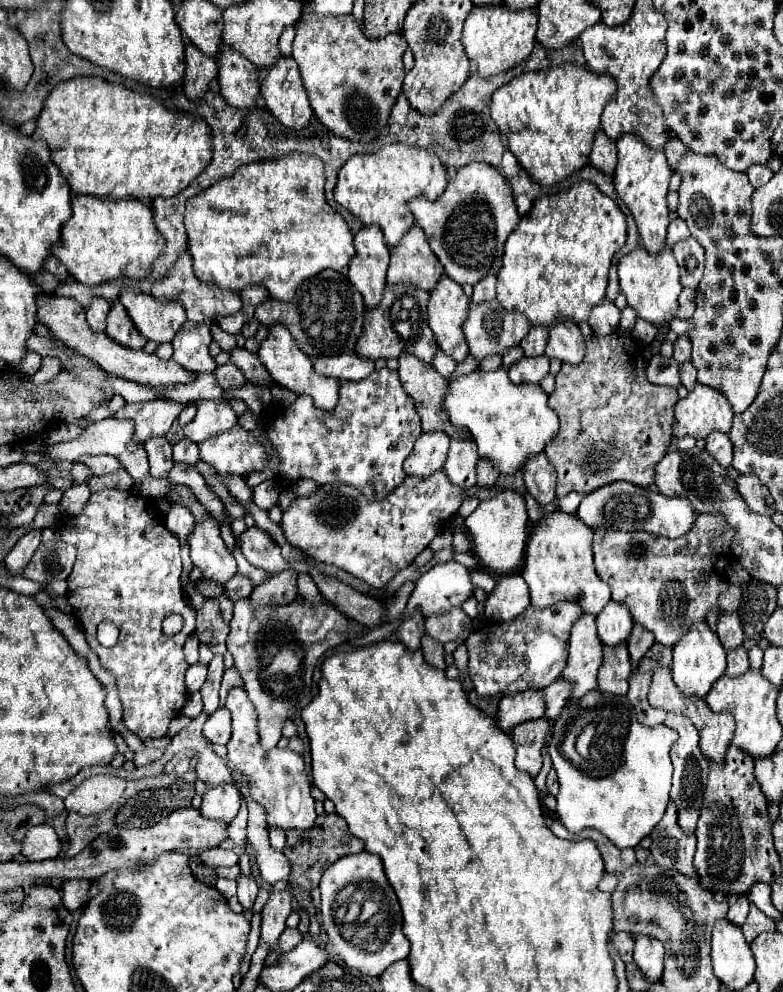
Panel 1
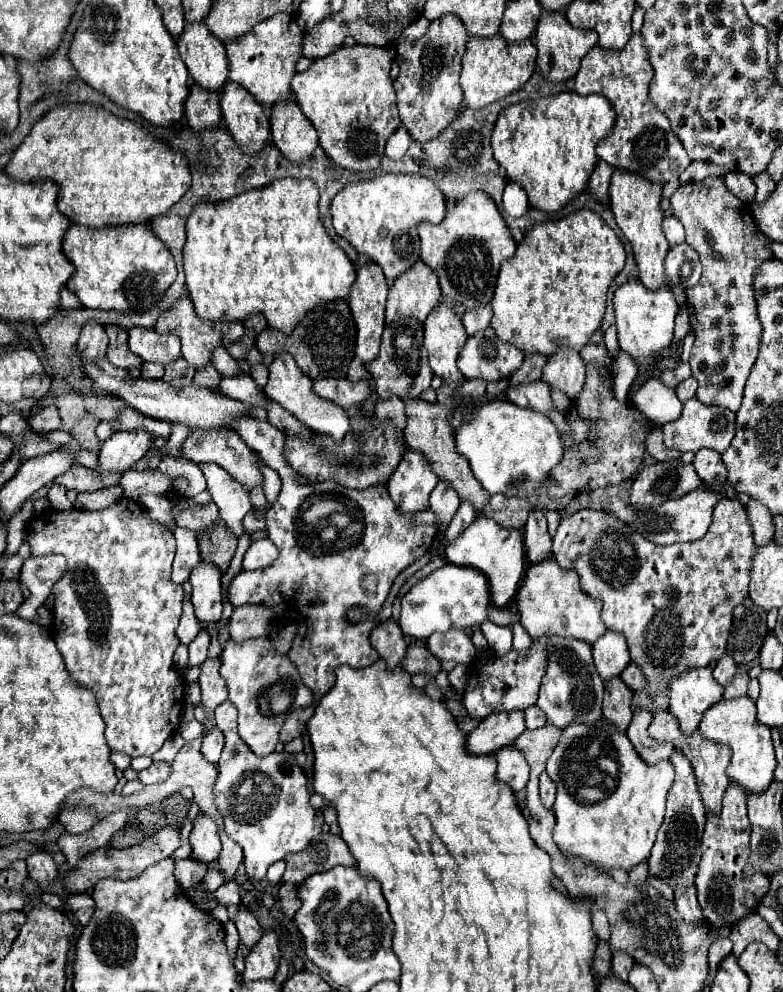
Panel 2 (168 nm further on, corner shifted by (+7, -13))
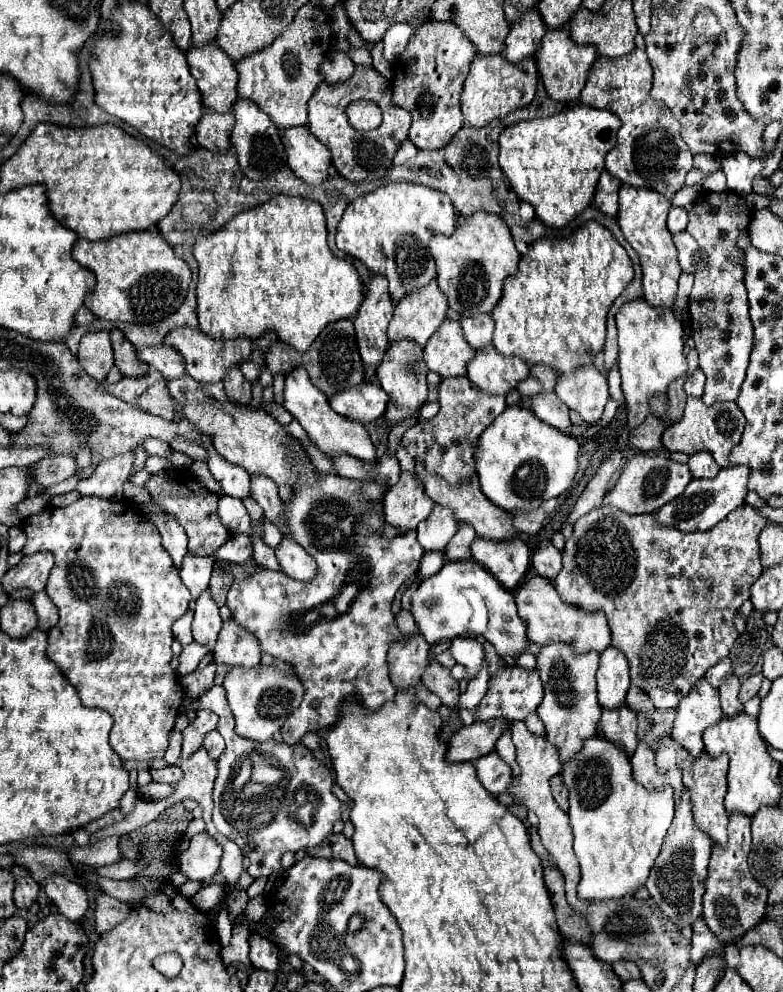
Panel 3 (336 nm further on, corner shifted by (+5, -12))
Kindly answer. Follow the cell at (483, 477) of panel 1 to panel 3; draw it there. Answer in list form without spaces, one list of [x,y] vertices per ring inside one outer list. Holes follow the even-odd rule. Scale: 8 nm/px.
[[[459,525],[459,531],[455,533],[455,537],[449,541],[447,549],[445,549],[445,557],[447,561],[463,561],[471,557],[471,541],[475,539],[475,529],[471,529],[471,525]]]

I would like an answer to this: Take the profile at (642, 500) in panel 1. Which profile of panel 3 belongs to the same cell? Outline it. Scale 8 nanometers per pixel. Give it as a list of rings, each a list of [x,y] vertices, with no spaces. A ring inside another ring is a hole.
[[[733,465],[727,469],[721,469],[717,477],[713,479],[691,479],[683,495],[663,505],[659,511],[655,511],[655,519],[661,525],[675,527],[679,531],[707,531],[715,527],[719,521],[723,521],[733,509],[741,507],[745,503],[747,495],[747,481],[749,481],[751,469],[747,465]]]

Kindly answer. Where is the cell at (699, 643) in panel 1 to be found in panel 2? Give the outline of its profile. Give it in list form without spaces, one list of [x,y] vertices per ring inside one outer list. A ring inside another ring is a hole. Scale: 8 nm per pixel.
[[[699,668],[699,670],[685,670],[685,674],[679,674],[669,682],[669,710],[679,720],[679,726],[683,734],[691,734],[697,730],[701,716],[707,708],[711,708],[717,702],[717,680],[713,678],[713,668]]]

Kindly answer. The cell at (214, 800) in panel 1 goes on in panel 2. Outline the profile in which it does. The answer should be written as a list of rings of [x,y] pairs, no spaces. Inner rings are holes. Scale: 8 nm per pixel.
[[[197,814],[193,820],[193,830],[189,834],[189,842],[193,848],[193,858],[199,862],[213,862],[217,860],[221,852],[221,840],[219,840],[219,826],[213,816],[209,814]]]

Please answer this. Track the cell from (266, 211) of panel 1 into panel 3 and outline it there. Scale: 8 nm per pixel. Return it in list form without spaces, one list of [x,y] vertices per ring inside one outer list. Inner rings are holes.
[[[275,195],[265,205],[239,213],[217,233],[201,237],[193,253],[199,263],[199,329],[213,339],[257,339],[267,331],[275,331],[281,341],[303,353],[323,327],[341,319],[351,319],[363,301],[363,289],[355,267],[329,251],[323,209],[309,199]]]

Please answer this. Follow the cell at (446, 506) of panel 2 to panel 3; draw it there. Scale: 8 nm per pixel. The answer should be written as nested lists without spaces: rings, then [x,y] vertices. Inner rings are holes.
[[[435,505],[431,515],[417,527],[417,541],[425,551],[443,553],[455,533],[457,533],[457,523],[455,517],[451,515],[451,509]]]

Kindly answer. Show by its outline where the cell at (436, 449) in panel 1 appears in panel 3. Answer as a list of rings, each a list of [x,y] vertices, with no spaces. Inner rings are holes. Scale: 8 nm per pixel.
[[[403,471],[399,483],[385,493],[383,505],[385,523],[399,529],[401,533],[413,531],[433,509],[433,501],[419,487],[417,479],[407,471]]]

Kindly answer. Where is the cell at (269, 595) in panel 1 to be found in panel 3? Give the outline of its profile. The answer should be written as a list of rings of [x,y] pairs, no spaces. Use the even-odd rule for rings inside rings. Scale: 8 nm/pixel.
[[[233,619],[225,621],[215,645],[213,661],[225,667],[243,667],[253,669],[261,661],[261,647],[259,641],[243,631]]]

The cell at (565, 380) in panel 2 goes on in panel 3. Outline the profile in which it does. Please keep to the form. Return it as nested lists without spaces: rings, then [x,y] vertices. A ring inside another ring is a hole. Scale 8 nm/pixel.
[[[587,365],[579,371],[559,375],[555,393],[583,421],[597,423],[609,399],[607,377],[601,371],[597,371],[595,365]]]

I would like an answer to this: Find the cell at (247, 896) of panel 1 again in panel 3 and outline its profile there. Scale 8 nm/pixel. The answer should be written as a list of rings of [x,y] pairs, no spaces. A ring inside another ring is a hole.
[[[251,935],[249,937],[249,945],[251,945],[251,953],[249,959],[253,963],[255,969],[263,969],[263,971],[279,971],[279,959],[277,959],[277,945],[273,945],[269,939],[261,937],[261,935]]]

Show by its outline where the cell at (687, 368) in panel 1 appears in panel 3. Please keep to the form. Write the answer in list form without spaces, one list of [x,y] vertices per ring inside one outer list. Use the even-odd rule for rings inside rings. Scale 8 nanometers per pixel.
[[[701,369],[693,371],[687,381],[685,381],[685,393],[691,397],[701,397],[703,395],[703,387],[705,387],[705,375]]]

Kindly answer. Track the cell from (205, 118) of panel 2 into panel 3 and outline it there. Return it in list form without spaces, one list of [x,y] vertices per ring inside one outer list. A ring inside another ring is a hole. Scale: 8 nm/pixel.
[[[205,109],[203,113],[203,119],[197,127],[197,143],[205,149],[211,149],[211,151],[219,151],[219,153],[225,153],[229,151],[231,147],[231,129],[235,125],[235,117],[233,113],[215,113],[215,111],[209,111]]]

